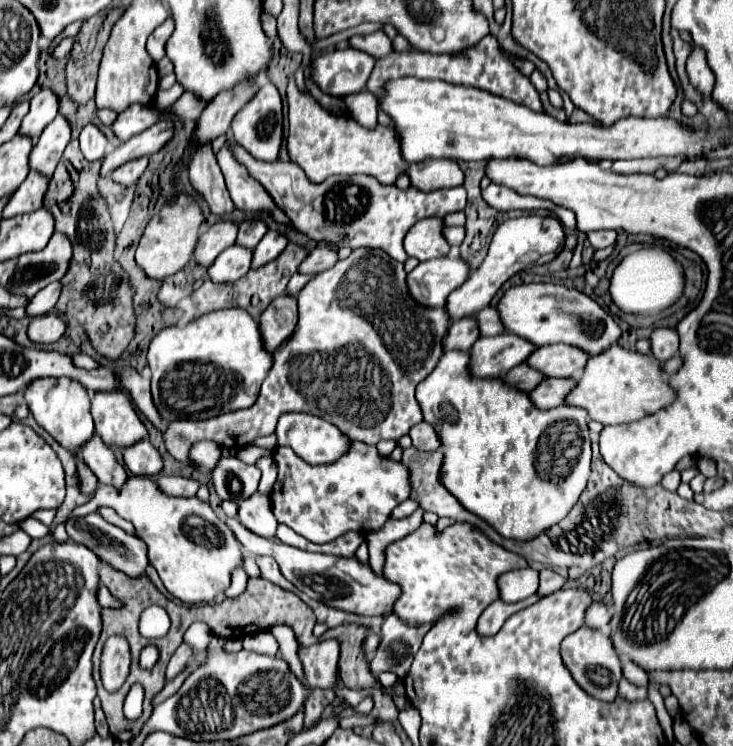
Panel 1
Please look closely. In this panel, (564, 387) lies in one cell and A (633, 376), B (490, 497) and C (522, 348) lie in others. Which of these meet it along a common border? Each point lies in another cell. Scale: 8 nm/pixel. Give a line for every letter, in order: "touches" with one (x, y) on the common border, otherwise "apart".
A: touches (570, 391)
B: touches (539, 408)
C: apart

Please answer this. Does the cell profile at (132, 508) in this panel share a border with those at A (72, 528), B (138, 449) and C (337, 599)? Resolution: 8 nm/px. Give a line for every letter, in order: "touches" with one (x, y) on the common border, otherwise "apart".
A: touches (146, 547)
B: touches (142, 475)
C: touches (234, 536)

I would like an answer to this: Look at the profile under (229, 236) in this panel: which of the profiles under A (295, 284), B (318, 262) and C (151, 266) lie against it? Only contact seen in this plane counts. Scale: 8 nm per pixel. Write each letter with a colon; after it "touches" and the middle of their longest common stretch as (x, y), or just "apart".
A: apart
B: apart
C: touches (196, 242)

